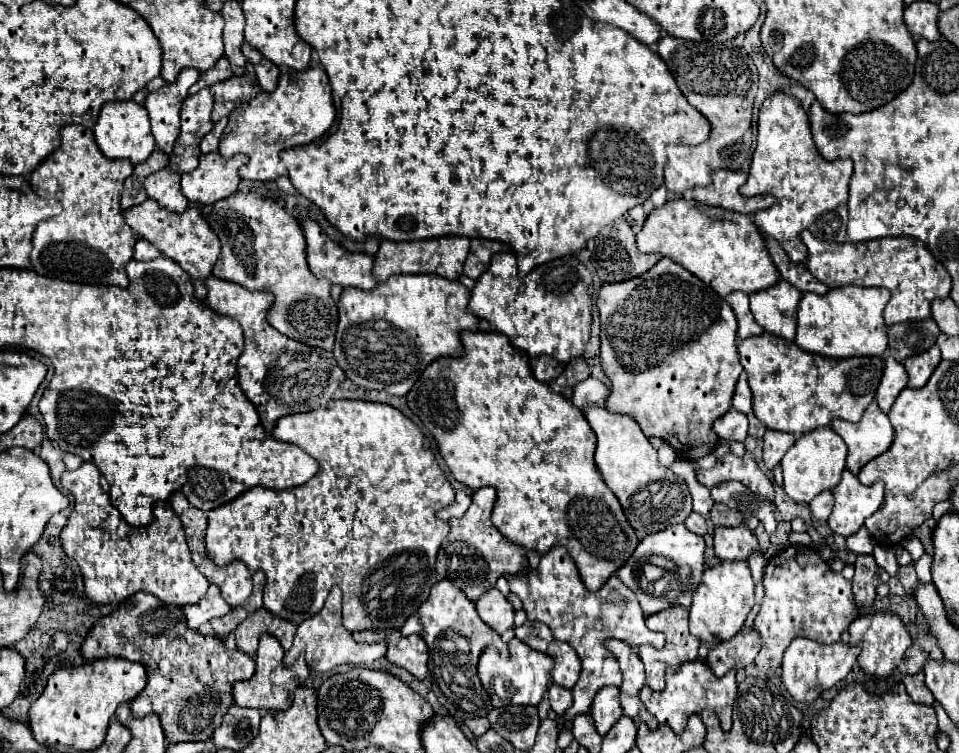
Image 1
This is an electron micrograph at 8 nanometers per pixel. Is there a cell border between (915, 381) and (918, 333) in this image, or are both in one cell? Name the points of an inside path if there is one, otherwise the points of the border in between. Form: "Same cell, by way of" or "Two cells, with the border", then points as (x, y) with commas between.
Two cells, with the border (903, 363), (908, 357), (921, 355), (922, 353), (925, 353), (928, 349), (930, 349), (930, 347), (933, 347), (936, 344)

